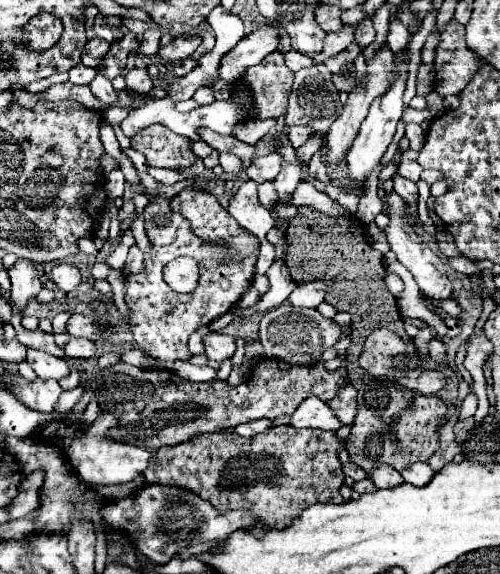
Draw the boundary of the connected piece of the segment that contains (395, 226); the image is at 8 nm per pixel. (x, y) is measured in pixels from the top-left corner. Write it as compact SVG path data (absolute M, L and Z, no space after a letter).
M392 190L392 192L386 192L388 200L386 200L386 214L390 218L388 226L386 226L386 238L388 238L388 244L390 248L396 252L398 256L398 262L402 262L414 276L414 280L418 282L422 294L426 296L432 296L432 298L450 298L452 294L452 284L448 280L448 274L446 274L446 266L442 262L442 258L438 254L434 254L430 250L428 244L422 242L422 238L414 232L414 226L408 222L406 218L406 208L404 208L404 200Z

